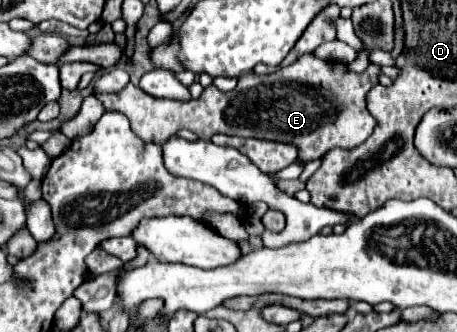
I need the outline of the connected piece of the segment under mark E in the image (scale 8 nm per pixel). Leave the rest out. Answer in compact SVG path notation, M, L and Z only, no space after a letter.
M314 54L300 56L294 64L286 68L278 68L272 74L256 76L252 72L242 74L240 82L230 92L220 92L214 84L204 88L202 96L198 100L168 100L168 98L154 98L142 88L128 84L124 92L98 96L106 110L118 110L124 112L130 120L132 132L144 140L144 142L156 142L164 144L172 134L186 128L194 132L198 138L210 140L214 134L228 134L228 136L244 136L244 138L260 138L260 140L272 140L282 144L292 144L298 148L298 162L306 164L310 160L322 158L332 148L356 148L362 144L374 130L376 120L366 108L366 94L378 84L378 76L382 74L380 64L370 64L364 72L356 74L346 64L336 60L322 60Z

